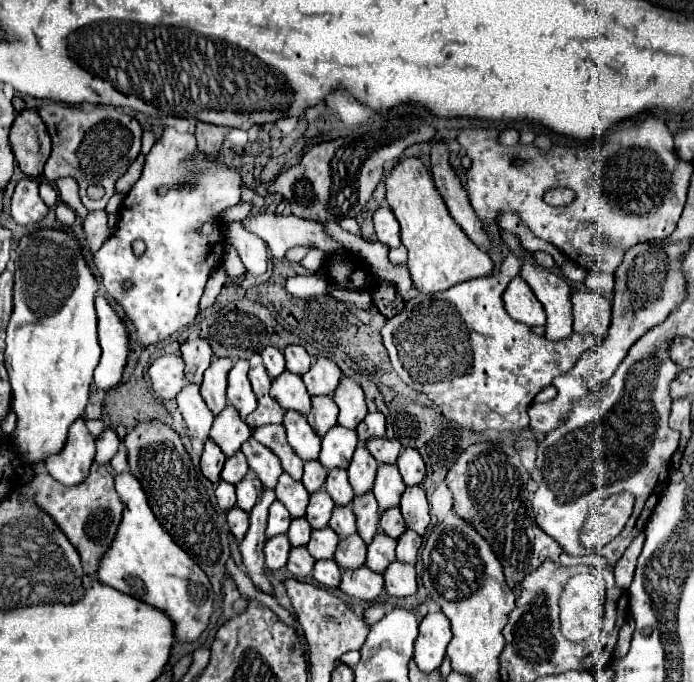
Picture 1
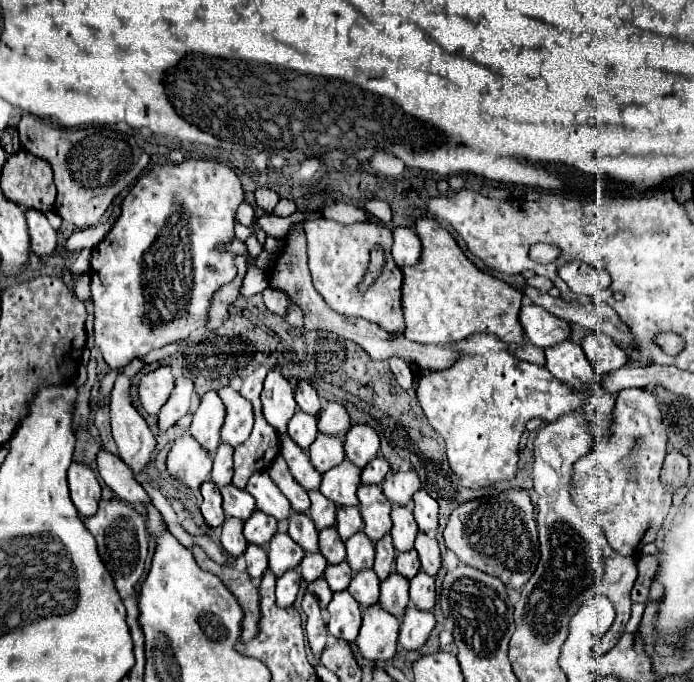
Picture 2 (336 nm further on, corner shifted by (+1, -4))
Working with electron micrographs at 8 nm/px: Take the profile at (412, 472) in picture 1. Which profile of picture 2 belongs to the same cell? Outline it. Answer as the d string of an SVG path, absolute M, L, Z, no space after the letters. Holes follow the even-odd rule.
M419 489L413 497L413 517L419 525L421 531L429 533L429 531L435 531L437 529L437 501L425 491L425 489Z

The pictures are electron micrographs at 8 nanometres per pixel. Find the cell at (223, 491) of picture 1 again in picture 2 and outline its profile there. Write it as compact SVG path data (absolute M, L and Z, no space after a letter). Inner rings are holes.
M225 517L221 525L221 545L233 557L241 555L247 545L241 527L243 527L243 521L239 521L237 517Z

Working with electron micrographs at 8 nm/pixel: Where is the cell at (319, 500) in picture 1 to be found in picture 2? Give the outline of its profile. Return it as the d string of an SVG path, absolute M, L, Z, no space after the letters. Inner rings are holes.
M325 527L319 531L319 551L327 559L327 563L333 565L345 559L345 545L333 527Z

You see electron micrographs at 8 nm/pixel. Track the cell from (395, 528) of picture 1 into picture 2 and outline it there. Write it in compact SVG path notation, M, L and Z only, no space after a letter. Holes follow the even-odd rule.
M411 549L411 551L397 553L395 565L397 565L397 573L401 573L401 575L407 577L407 579L411 579L411 577L419 571L419 557L417 557L417 551Z

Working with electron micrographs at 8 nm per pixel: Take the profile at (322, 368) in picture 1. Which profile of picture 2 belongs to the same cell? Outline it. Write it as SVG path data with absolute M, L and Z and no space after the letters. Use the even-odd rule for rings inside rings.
M329 401L327 407L319 411L317 423L319 423L319 431L329 433L329 435L341 435L341 437L351 427L349 413L345 411L345 407L341 403L335 403L335 401Z

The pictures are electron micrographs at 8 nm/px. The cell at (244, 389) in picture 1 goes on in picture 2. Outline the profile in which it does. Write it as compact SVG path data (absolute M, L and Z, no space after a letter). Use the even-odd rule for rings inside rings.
M229 385L219 389L219 397L223 399L225 409L227 409L227 417L225 417L225 423L221 429L221 439L227 441L229 445L237 447L239 443L243 443L249 437L251 427L253 427L251 403L239 391L231 389Z

